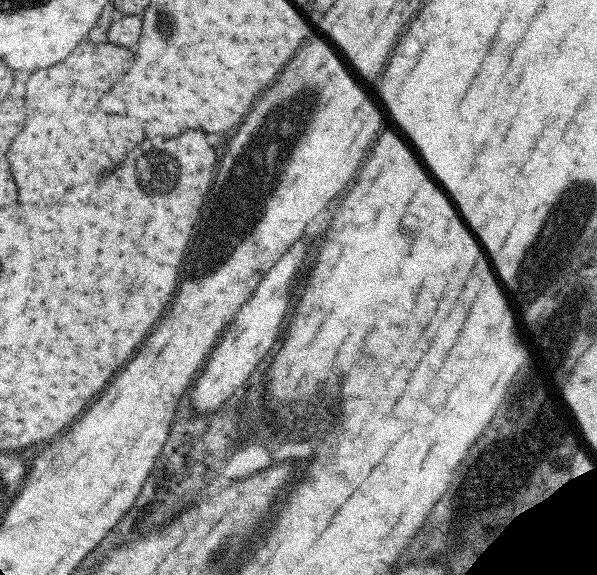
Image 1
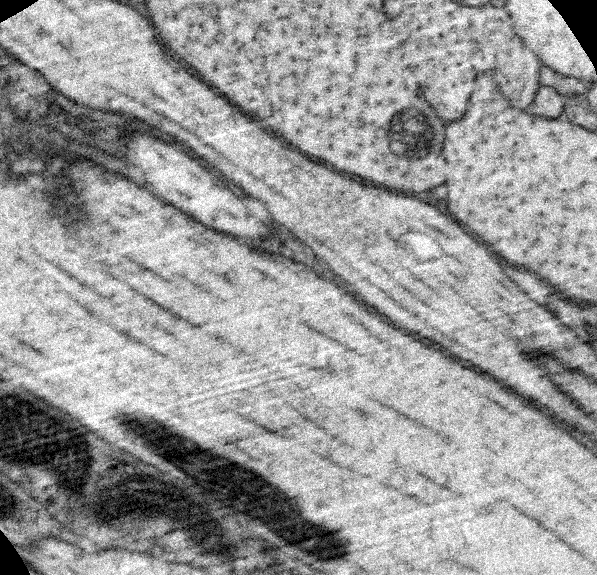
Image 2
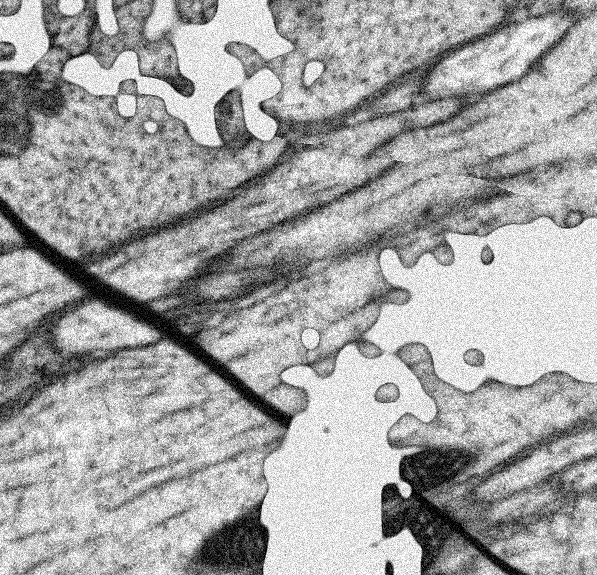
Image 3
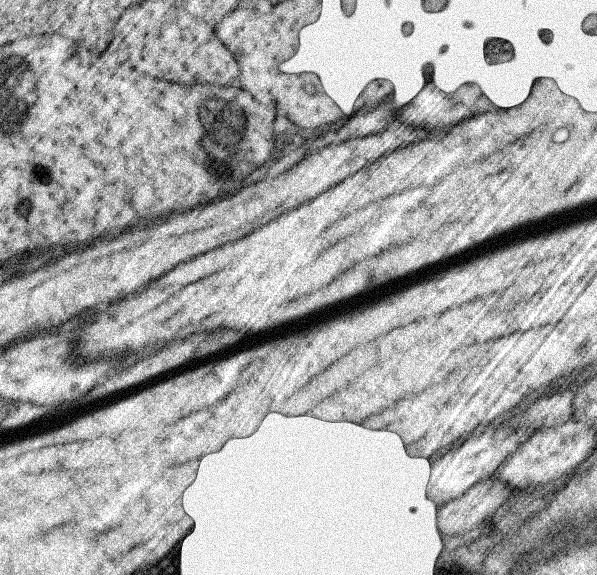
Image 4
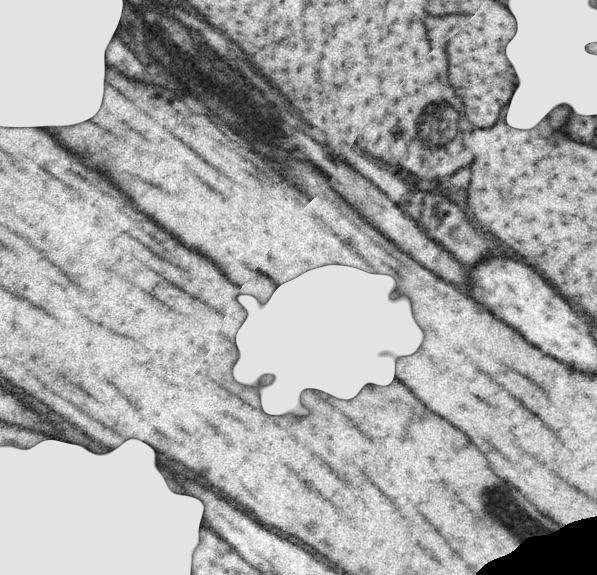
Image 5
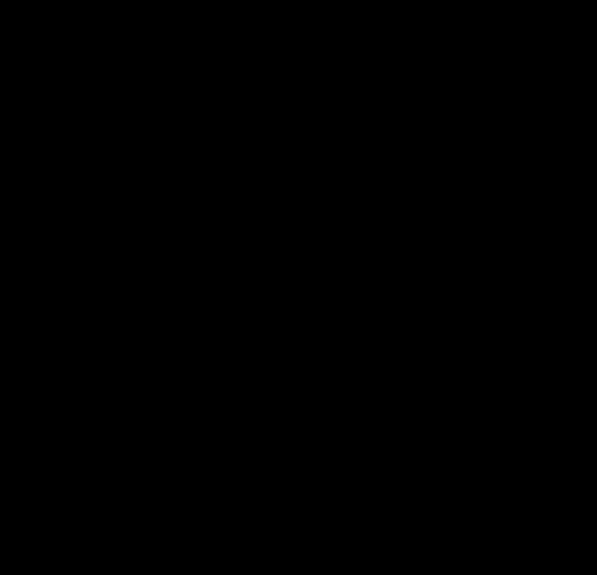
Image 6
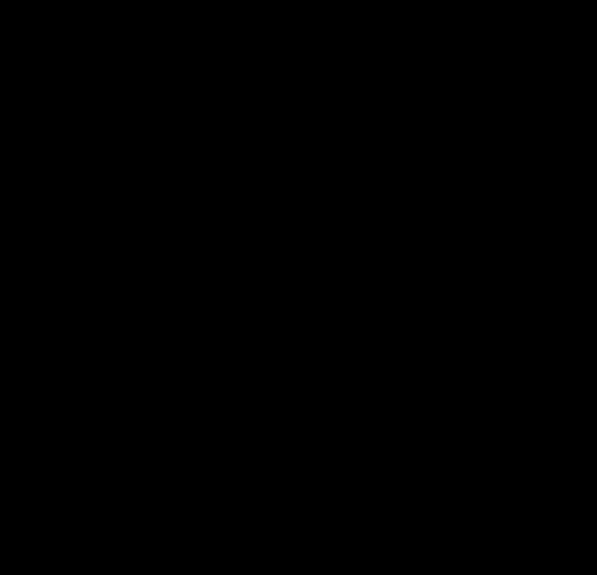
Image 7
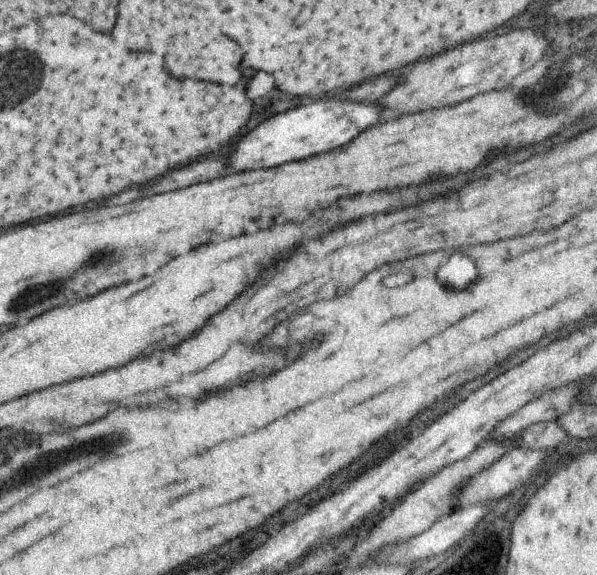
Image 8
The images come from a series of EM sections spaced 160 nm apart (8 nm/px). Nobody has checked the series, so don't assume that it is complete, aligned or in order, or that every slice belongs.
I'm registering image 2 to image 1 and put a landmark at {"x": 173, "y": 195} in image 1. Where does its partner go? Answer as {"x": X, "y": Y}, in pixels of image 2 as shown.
{"x": 389, "y": 156}

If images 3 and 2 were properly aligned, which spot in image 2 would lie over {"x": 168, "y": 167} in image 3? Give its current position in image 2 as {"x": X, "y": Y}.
{"x": 338, "y": 99}

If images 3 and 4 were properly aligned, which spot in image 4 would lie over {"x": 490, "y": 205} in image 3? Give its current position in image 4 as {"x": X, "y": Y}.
{"x": 491, "y": 214}

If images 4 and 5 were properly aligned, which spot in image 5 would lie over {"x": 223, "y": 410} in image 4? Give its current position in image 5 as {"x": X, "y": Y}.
{"x": 138, "y": 293}

